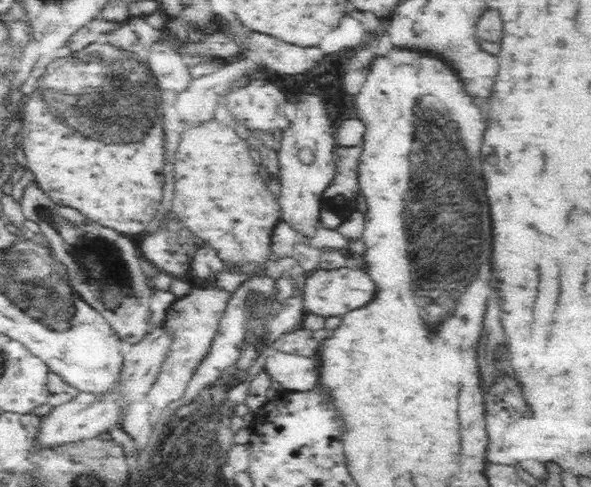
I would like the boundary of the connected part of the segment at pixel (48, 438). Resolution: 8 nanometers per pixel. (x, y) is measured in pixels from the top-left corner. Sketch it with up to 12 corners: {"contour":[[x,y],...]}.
{"contour":[[155,322],[123,354],[115,383],[45,409],[44,445],[103,434],[157,377],[170,337]]}

